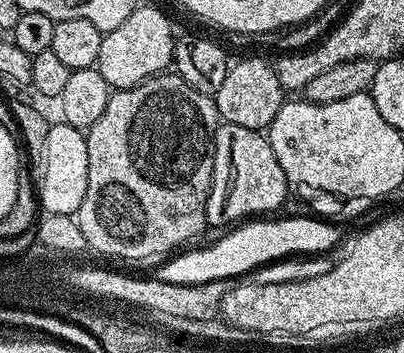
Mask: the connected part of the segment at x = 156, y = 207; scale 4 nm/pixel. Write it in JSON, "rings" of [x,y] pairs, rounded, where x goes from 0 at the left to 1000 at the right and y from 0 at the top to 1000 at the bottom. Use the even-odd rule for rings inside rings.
{"rings":[[[403,201],[314,252],[275,261],[267,303],[257,303],[257,326],[238,337],[220,365],[210,368],[218,405],[218,541],[208,552],[208,575],[198,575],[188,623],[213,680],[213,705],[235,705],[252,728],[285,728],[292,739],[361,739],[369,728],[428,720],[448,708],[478,671],[490,671],[515,649],[510,635],[510,567],[520,550],[520,521],[530,493],[530,374],[540,368],[545,334],[540,306],[530,300],[527,272],[485,258],[455,221],[431,201]]]}

